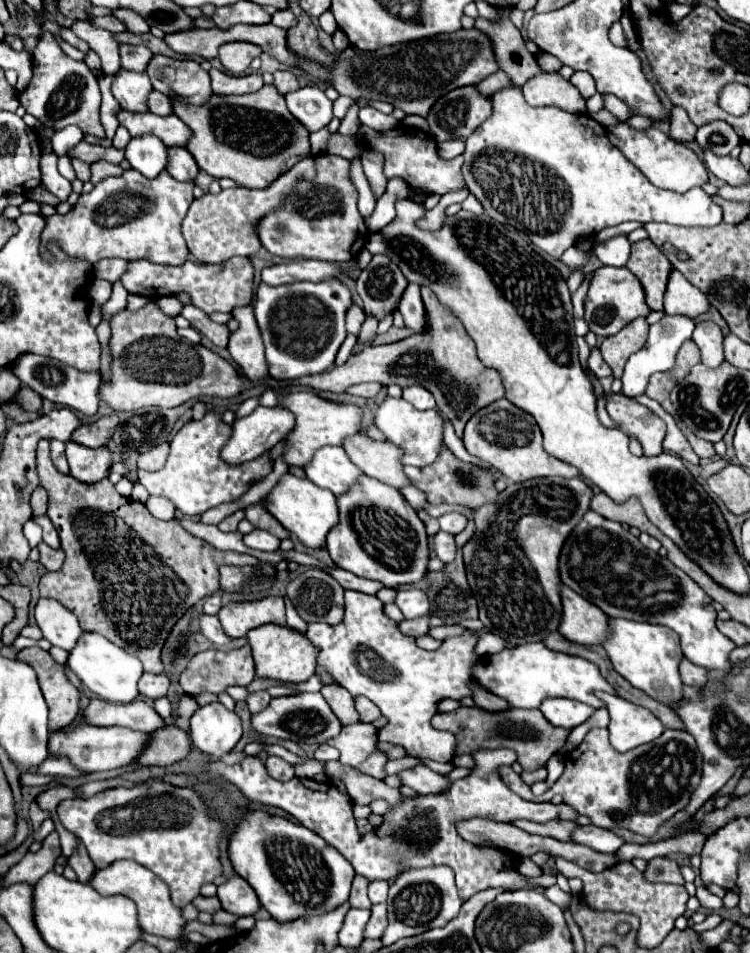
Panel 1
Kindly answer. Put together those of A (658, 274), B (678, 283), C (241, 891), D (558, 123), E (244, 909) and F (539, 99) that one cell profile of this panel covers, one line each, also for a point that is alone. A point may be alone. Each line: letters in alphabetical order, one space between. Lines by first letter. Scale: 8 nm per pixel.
A
B
C E
D
F

